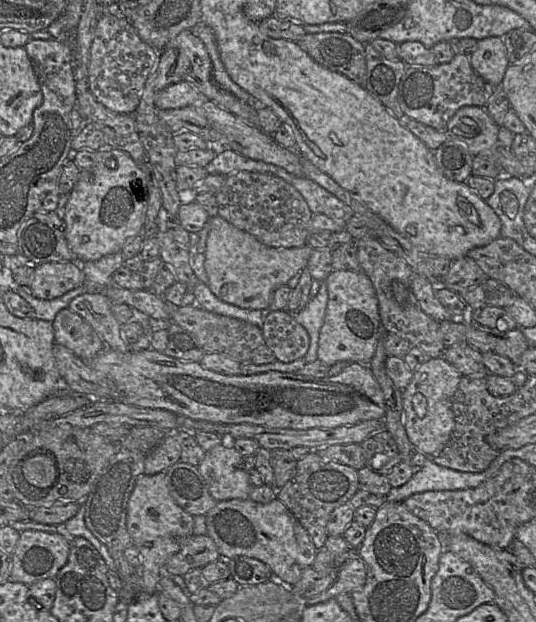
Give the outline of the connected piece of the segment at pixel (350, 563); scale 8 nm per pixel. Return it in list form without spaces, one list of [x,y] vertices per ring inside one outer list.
[[[355,554],[347,559],[337,572],[337,578],[333,584],[316,597],[305,600],[305,606],[322,603],[336,598],[340,593],[352,593],[360,589],[367,576],[366,563]]]

